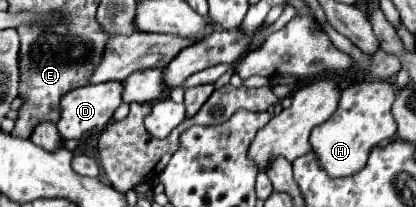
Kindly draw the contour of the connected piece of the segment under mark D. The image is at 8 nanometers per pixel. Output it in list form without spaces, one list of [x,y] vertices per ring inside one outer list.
[[[109,81],[99,85],[85,85],[79,89],[73,89],[61,99],[61,117],[57,121],[59,135],[63,139],[85,139],[87,135],[101,133],[103,127],[111,121],[115,109],[121,105],[121,83]]]

